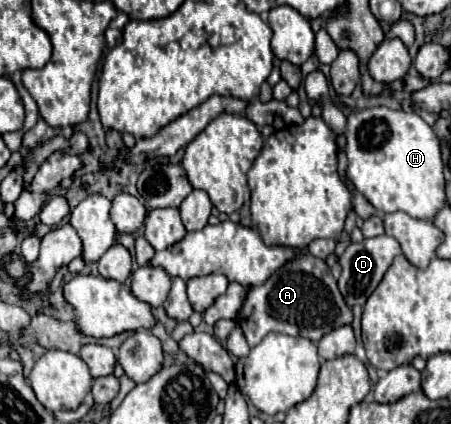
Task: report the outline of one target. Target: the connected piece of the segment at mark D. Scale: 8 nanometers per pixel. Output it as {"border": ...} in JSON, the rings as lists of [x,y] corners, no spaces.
{"border":[[[386,234],[376,236],[376,238],[368,238],[368,240],[364,240],[364,242],[360,242],[360,244],[354,244],[354,242],[352,242],[352,244],[346,248],[346,252],[344,252],[344,254],[340,256],[340,260],[338,260],[340,266],[342,266],[342,274],[340,274],[340,278],[338,278],[338,288],[340,288],[344,300],[346,300],[346,304],[348,304],[350,308],[354,308],[354,306],[364,306],[364,304],[366,304],[366,300],[368,300],[370,294],[376,290],[376,286],[380,284],[380,280],[382,280],[382,276],[386,274],[388,266],[392,264],[392,260],[394,260],[398,254],[402,254],[400,244],[398,244],[392,236],[386,236]]]}

